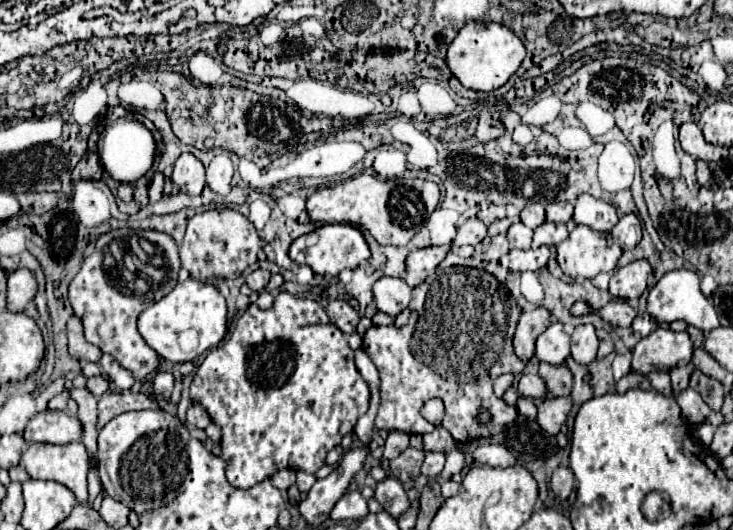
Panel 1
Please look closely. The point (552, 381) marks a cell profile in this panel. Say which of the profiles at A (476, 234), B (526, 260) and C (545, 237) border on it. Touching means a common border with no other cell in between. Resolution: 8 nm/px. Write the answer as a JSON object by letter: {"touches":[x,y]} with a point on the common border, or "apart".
{"A":"apart","B":"apart","C":"apart"}

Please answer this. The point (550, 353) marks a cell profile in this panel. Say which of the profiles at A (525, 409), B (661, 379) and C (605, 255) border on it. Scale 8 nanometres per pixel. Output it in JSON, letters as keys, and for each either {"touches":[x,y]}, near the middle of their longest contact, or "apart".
{"A":"apart","B":"apart","C":"apart"}

